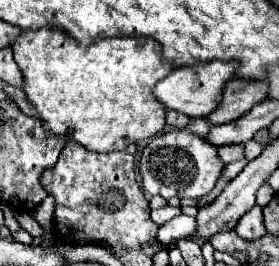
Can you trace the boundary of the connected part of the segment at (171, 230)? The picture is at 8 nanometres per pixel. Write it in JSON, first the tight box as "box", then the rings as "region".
{"box":[157,214,197,244],"region":[[[179,214],[171,222],[167,222],[167,224],[163,224],[159,228],[157,240],[163,242],[163,244],[167,244],[167,242],[177,240],[177,238],[187,238],[187,236],[191,236],[195,232],[195,228],[197,228],[195,218],[189,218],[185,214]]]}

